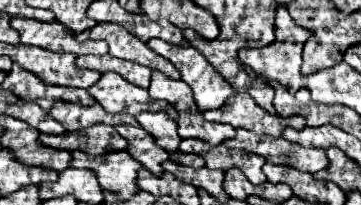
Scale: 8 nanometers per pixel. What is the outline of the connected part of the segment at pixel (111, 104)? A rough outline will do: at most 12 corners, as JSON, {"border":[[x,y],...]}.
{"border":[[104,73],[88,93],[108,113],[176,111],[146,89]]}

